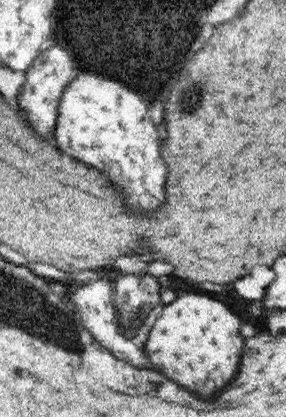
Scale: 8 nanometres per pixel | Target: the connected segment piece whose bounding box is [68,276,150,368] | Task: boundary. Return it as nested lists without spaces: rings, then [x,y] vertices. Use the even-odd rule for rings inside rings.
[[[104,276],[104,278],[98,278],[96,284],[84,284],[84,286],[80,286],[78,290],[74,290],[74,292],[70,294],[68,300],[72,300],[72,302],[76,304],[76,308],[78,308],[77,312],[82,314],[82,316],[79,317],[81,324],[84,324],[84,328],[90,330],[90,334],[92,334],[102,346],[106,346],[116,358],[122,358],[122,360],[126,360],[126,362],[132,362],[132,366],[150,368],[150,364],[148,364],[148,360],[146,360],[147,357],[144,356],[142,349],[132,343],[131,338],[124,333],[121,326],[118,326],[116,320],[114,320],[117,314],[114,310],[112,284],[110,284],[110,280],[108,280],[106,276]]]

